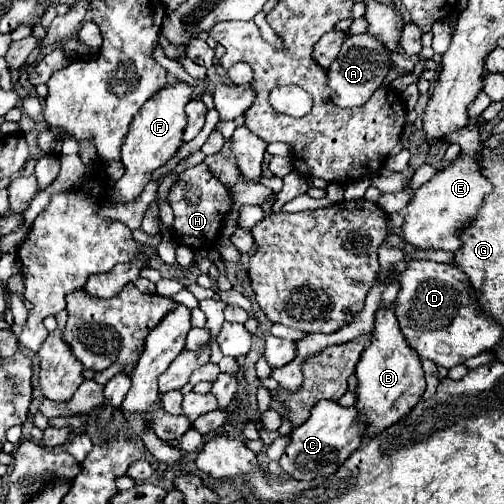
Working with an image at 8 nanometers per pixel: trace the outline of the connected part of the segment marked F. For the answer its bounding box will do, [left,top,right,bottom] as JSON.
[109,82,195,202]

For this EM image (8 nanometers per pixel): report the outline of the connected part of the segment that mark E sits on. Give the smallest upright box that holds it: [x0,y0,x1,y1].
[403,130,493,252]

